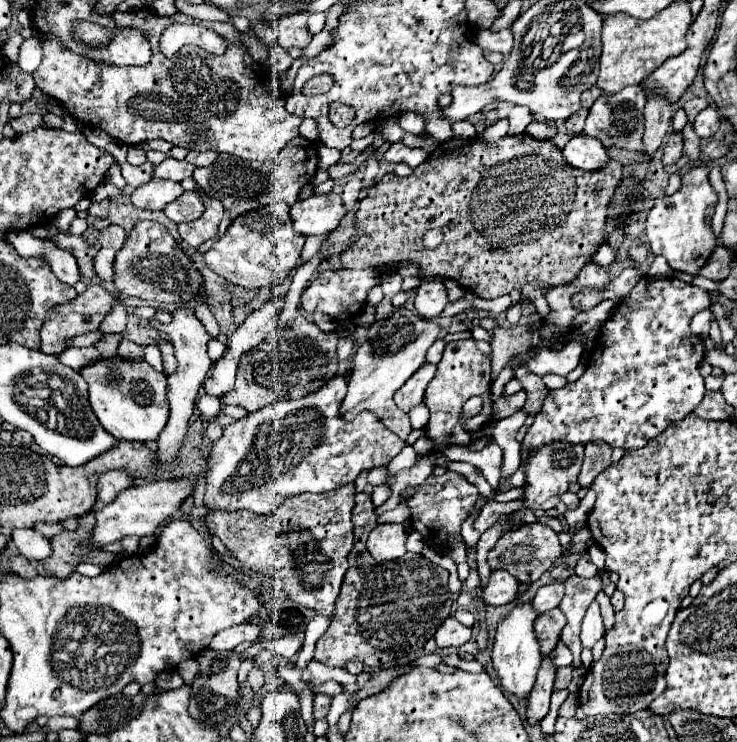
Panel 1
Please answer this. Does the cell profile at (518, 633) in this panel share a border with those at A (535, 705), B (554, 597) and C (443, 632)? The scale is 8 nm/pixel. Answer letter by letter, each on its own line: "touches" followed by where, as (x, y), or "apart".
A: touches (536, 677)
B: touches (534, 608)
C: apart

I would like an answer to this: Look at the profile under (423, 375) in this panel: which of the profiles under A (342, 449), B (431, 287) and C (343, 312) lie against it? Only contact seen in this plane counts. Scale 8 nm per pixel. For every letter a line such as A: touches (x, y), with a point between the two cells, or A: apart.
A: apart
B: apart
C: apart

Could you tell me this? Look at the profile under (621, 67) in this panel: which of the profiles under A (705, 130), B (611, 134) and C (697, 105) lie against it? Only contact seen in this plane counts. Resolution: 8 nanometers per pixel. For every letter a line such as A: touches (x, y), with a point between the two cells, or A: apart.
A: apart
B: touches (621, 89)
C: apart

